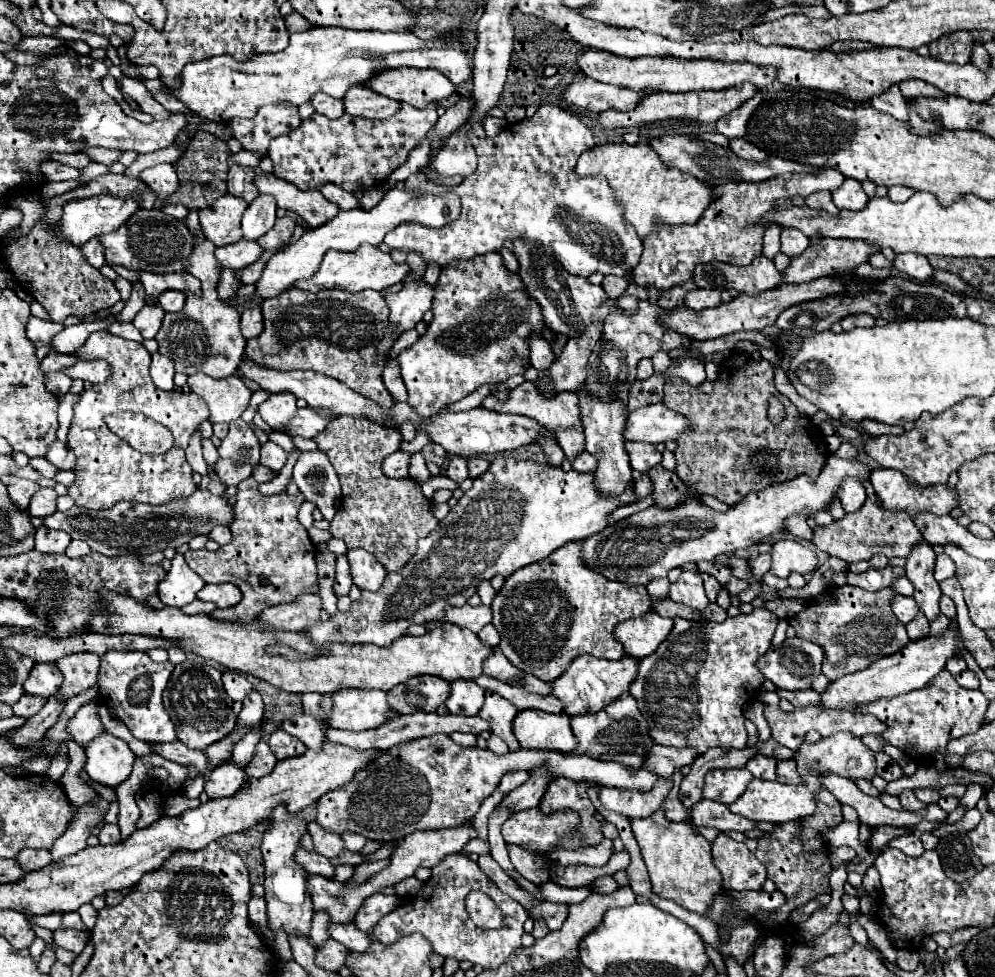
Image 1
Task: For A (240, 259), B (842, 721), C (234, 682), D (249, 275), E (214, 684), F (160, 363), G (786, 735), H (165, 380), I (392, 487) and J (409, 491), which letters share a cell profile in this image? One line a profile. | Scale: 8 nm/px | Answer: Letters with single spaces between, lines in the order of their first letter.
A
B G
C
D
E
F H
I J

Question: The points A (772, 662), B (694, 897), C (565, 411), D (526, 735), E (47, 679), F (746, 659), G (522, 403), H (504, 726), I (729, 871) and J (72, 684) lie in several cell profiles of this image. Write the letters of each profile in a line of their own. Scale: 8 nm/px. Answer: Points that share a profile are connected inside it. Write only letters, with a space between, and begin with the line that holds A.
A
B
C G
D
E
F
H
I
J

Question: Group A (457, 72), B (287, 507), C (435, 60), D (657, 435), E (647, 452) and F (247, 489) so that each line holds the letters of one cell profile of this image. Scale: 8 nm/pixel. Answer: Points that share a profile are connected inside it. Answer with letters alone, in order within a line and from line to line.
A C
B F
D
E

